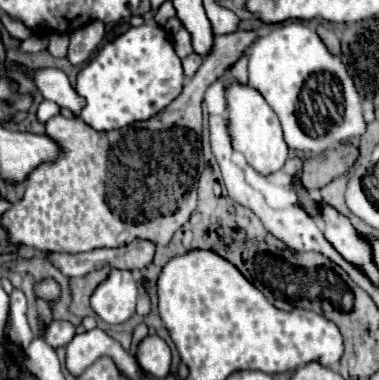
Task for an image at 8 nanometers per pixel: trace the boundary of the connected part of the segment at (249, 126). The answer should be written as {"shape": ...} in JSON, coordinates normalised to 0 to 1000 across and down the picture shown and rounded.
{"shape":[[[607,216],[602,226],[591,226],[591,258],[596,258],[602,353],[612,368],[612,389],[639,400],[649,426],[686,458],[712,458],[739,447],[760,416],[760,384],[744,363],[739,316],[728,295],[707,279],[697,253],[665,226]]]}

